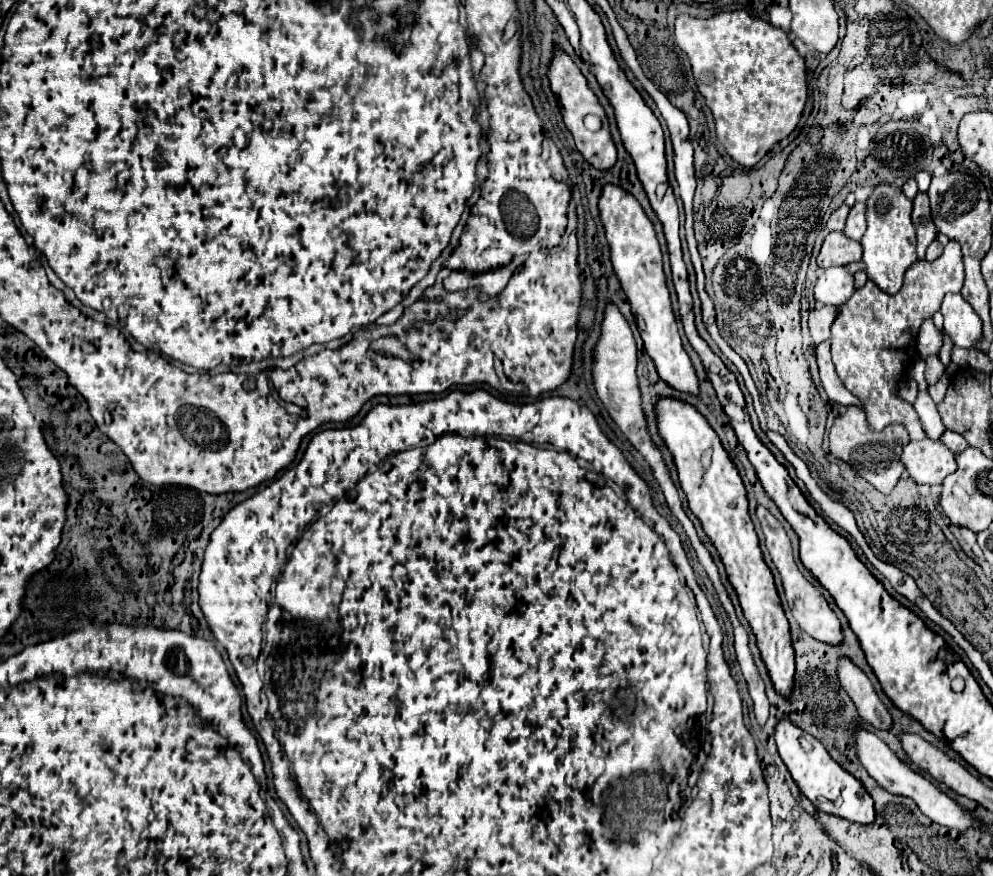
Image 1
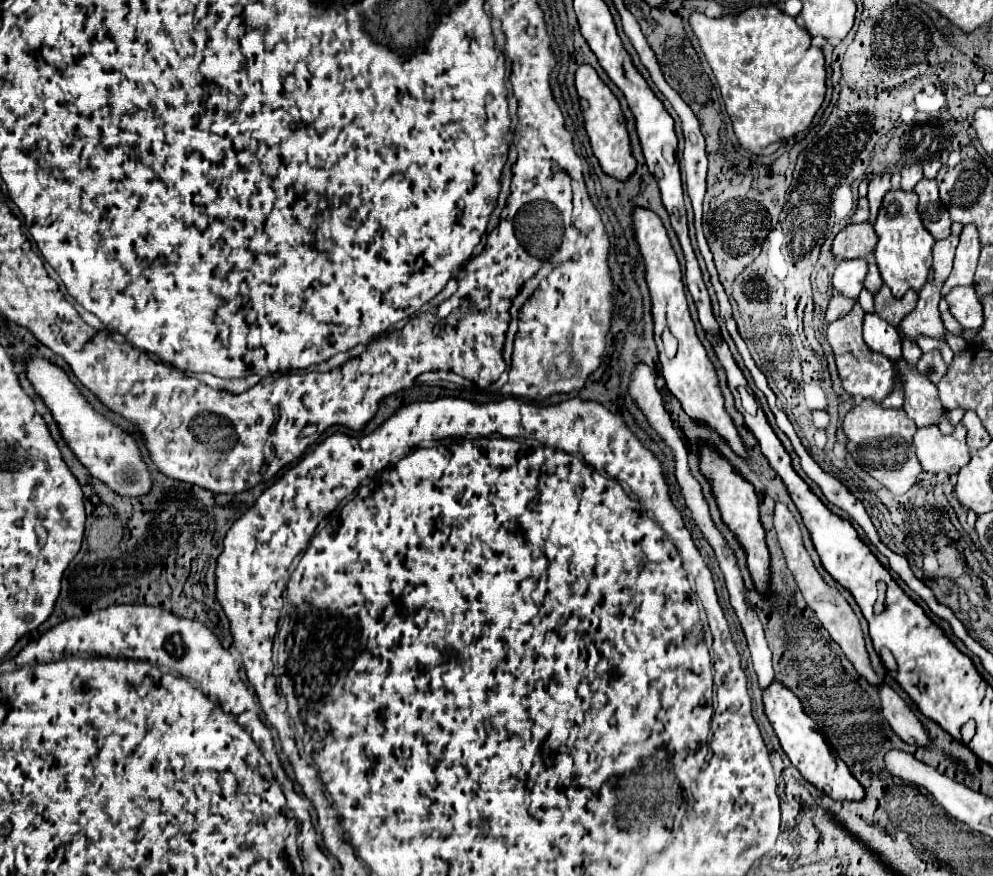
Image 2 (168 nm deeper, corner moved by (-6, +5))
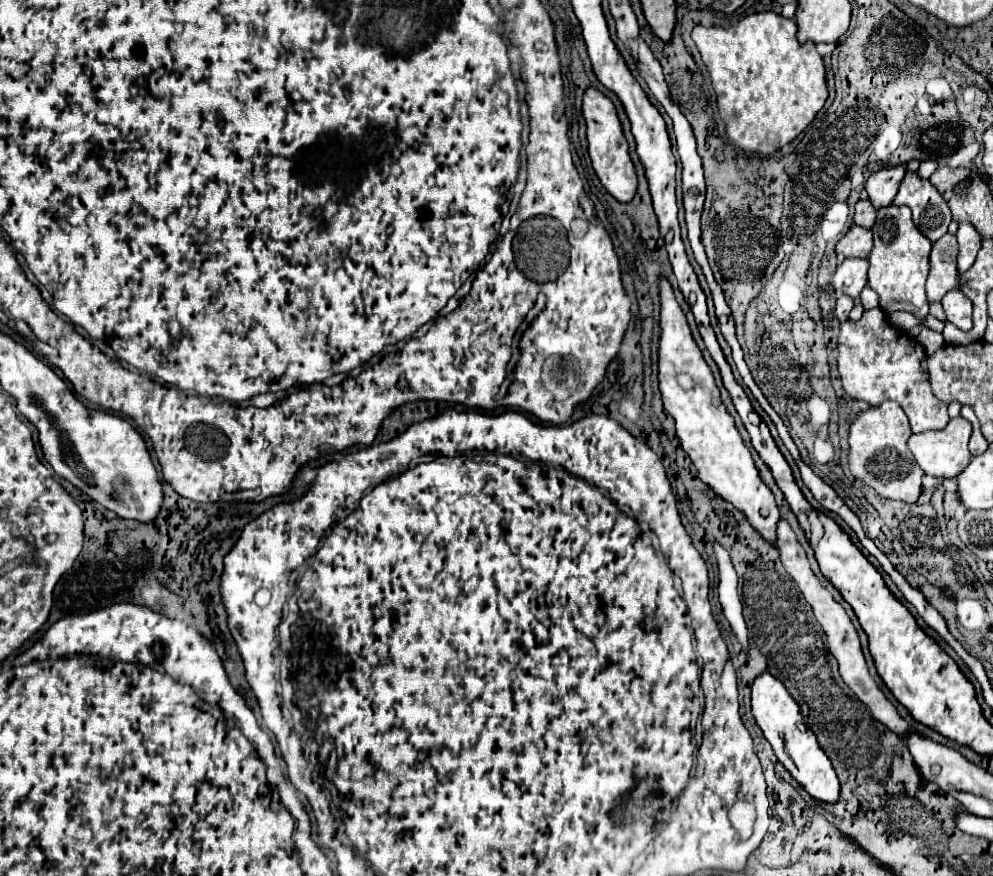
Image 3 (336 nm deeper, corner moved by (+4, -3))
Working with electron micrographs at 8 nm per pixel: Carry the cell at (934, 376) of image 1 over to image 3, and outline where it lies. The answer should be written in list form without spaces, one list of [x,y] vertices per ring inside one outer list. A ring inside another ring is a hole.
[[[946,233],[942,239],[938,239],[932,245],[930,273],[926,279],[928,303],[938,303],[948,291],[958,287],[956,253],[958,253],[958,243],[956,237],[950,233]]]

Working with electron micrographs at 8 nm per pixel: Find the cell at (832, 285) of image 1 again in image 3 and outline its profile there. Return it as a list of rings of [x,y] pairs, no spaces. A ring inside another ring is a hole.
[[[844,259],[832,279],[832,287],[836,293],[844,293],[852,299],[858,299],[868,277],[868,261],[866,259]]]

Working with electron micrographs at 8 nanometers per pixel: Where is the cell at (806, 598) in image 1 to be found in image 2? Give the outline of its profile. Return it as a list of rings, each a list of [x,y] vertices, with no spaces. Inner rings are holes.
[[[776,503],[776,511],[774,511],[774,527],[776,527],[776,533],[778,533],[778,541],[780,541],[780,547],[784,551],[784,557],[786,557],[786,563],[788,563],[788,569],[794,573],[794,579],[808,603],[808,607],[812,607],[816,611],[816,617],[820,619],[820,623],[824,625],[824,629],[832,635],[832,639],[842,647],[844,655],[848,657],[848,661],[854,665],[854,669],[872,685],[872,687],[880,687],[882,677],[876,675],[876,671],[872,669],[870,665],[870,659],[868,659],[868,651],[866,651],[866,643],[864,643],[864,633],[862,633],[862,627],[860,627],[860,621],[858,617],[854,615],[852,607],[848,605],[848,601],[834,589],[830,587],[822,575],[816,571],[804,543],[802,543],[802,533],[800,533],[800,527],[794,519],[794,515],[790,513],[790,509],[784,505],[784,503]]]

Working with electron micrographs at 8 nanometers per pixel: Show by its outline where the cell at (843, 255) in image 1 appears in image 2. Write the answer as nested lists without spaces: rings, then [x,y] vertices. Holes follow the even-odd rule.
[[[870,223],[846,225],[834,239],[832,253],[836,259],[858,259],[872,255],[878,243],[878,235]]]

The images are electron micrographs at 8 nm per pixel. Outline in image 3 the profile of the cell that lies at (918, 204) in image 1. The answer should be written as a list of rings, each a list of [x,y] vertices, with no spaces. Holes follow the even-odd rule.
[[[916,173],[906,175],[900,183],[898,195],[894,197],[894,203],[908,205],[912,209],[914,225],[932,243],[936,243],[942,235],[946,235],[948,225],[952,221],[950,209],[928,179],[920,179]]]

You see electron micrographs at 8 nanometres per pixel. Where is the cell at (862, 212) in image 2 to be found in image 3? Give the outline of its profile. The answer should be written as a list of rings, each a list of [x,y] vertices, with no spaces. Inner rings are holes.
[[[858,201],[854,207],[854,225],[862,225],[862,227],[872,227],[876,219],[876,209],[870,205],[870,201]]]

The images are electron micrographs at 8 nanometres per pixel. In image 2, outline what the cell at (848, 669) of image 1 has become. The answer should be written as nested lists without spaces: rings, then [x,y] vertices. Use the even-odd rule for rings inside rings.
[[[886,683],[878,691],[882,699],[882,713],[890,727],[896,731],[896,735],[900,735],[900,739],[904,739],[908,745],[926,749],[930,745],[930,737],[922,727],[920,719],[904,703],[904,699],[896,691],[892,691]]]

